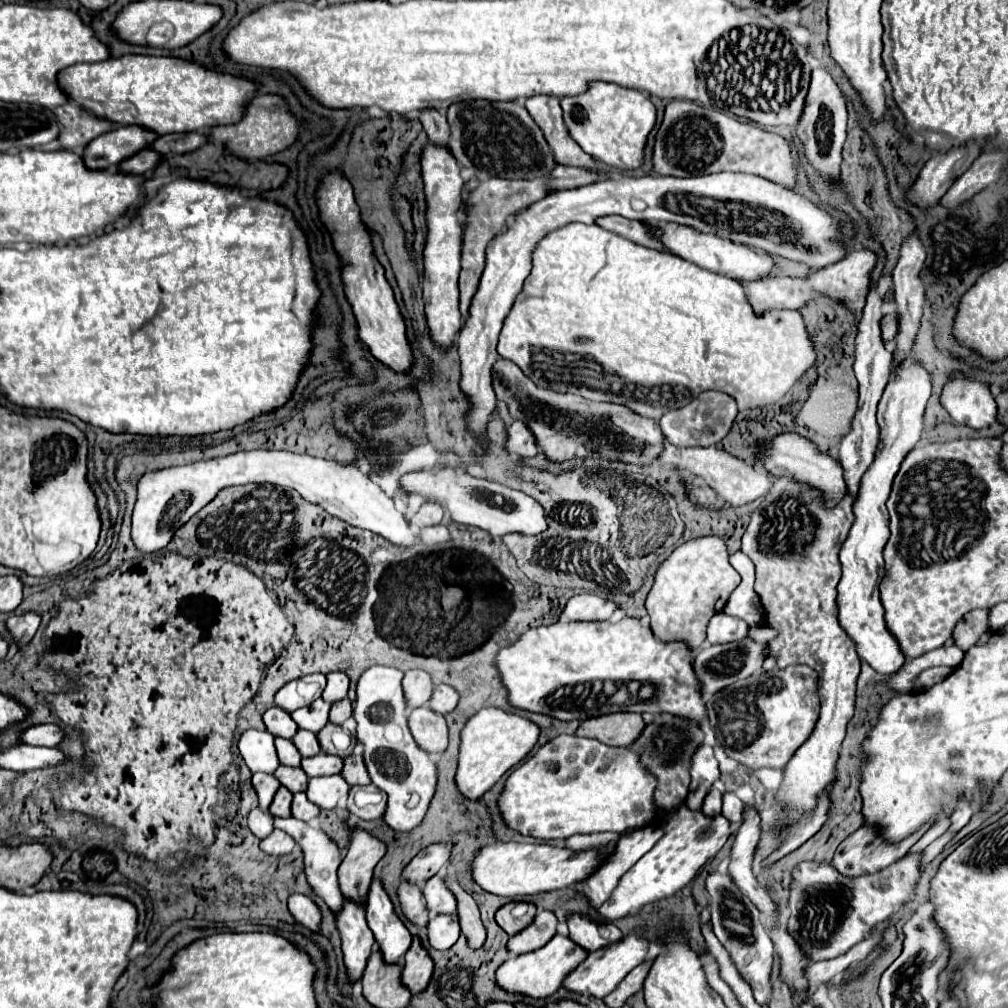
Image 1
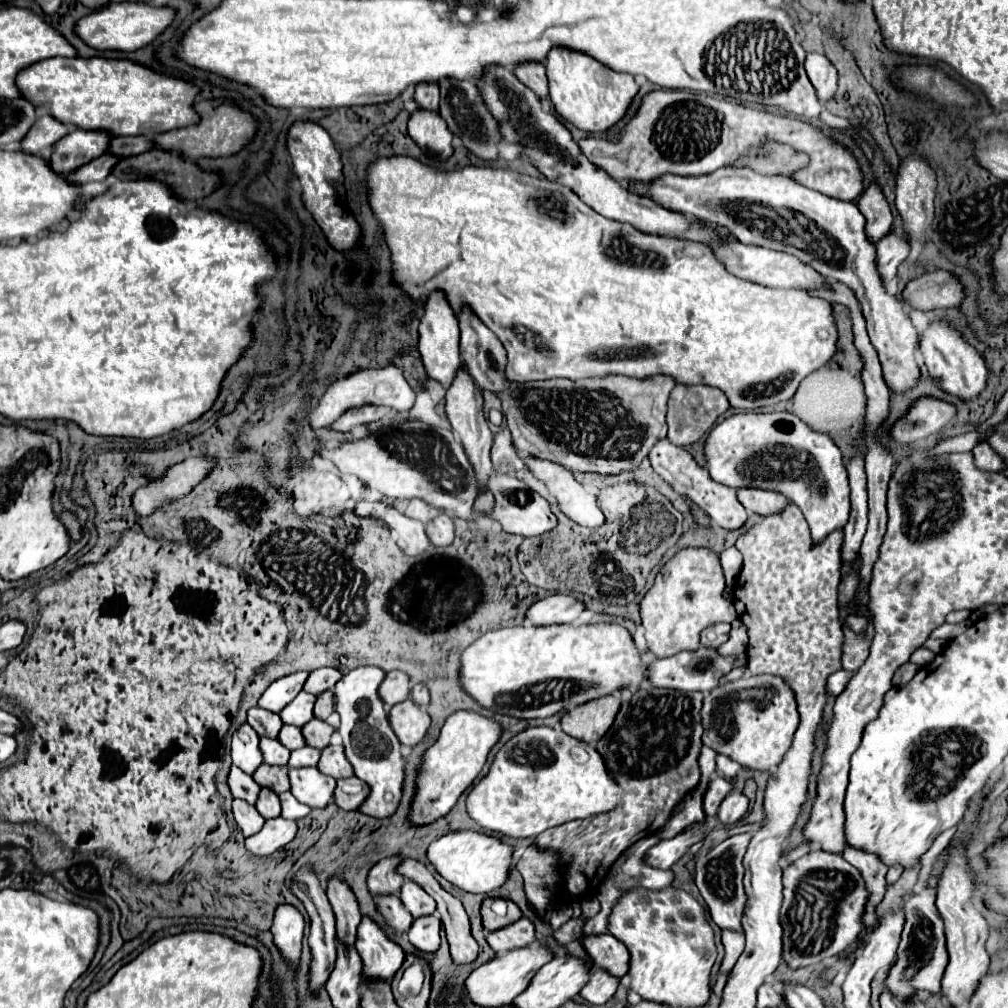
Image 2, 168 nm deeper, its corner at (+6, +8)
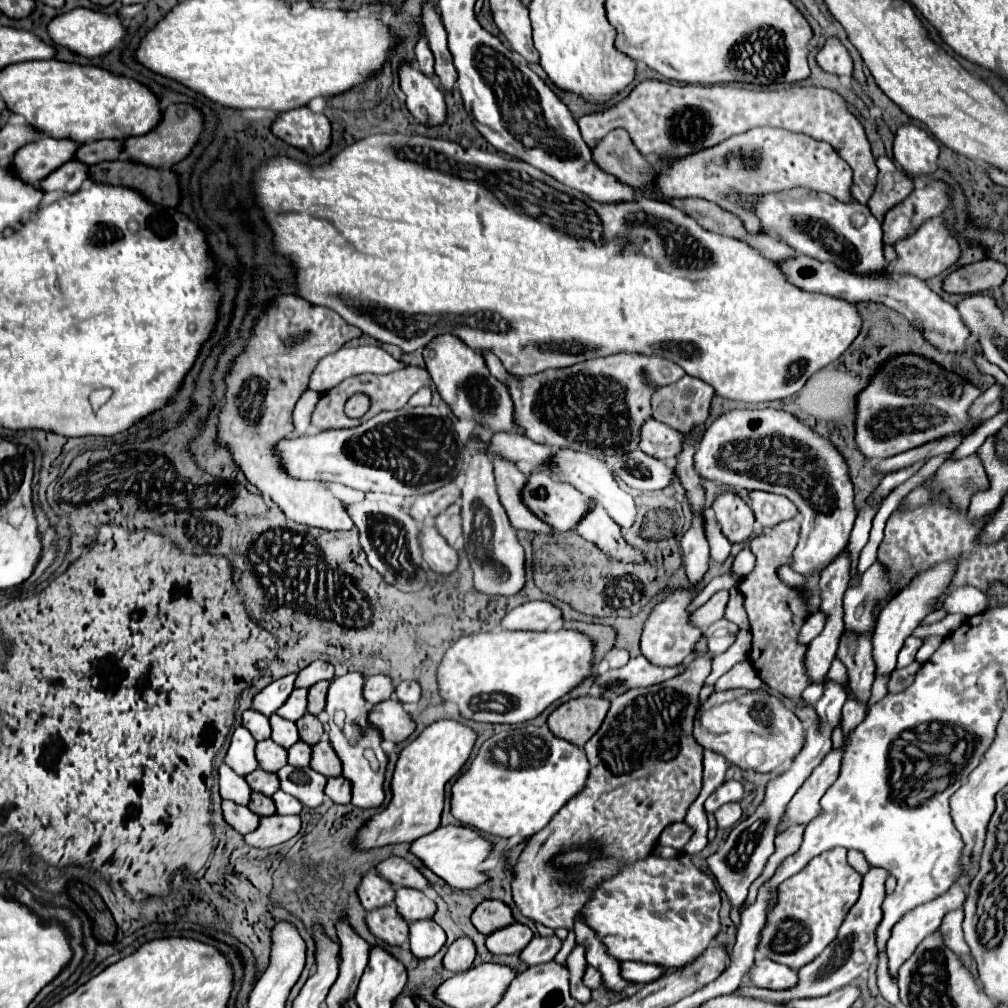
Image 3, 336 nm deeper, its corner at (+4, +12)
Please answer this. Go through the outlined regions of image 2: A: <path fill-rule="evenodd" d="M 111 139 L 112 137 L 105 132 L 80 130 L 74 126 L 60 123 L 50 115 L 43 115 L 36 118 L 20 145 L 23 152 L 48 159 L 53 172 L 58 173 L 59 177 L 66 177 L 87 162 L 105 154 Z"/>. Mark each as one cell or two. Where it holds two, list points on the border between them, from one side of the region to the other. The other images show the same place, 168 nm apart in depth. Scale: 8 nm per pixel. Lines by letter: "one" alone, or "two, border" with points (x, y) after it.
A: two, border (75, 128), (63, 135), (54, 144), (48, 158)

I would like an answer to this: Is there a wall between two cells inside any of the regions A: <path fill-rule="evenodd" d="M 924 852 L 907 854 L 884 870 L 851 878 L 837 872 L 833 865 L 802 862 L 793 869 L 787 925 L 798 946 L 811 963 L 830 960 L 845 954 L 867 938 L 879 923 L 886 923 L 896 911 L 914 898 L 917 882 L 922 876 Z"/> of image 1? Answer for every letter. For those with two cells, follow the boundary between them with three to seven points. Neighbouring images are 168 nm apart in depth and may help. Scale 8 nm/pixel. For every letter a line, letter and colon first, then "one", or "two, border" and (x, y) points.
A: one

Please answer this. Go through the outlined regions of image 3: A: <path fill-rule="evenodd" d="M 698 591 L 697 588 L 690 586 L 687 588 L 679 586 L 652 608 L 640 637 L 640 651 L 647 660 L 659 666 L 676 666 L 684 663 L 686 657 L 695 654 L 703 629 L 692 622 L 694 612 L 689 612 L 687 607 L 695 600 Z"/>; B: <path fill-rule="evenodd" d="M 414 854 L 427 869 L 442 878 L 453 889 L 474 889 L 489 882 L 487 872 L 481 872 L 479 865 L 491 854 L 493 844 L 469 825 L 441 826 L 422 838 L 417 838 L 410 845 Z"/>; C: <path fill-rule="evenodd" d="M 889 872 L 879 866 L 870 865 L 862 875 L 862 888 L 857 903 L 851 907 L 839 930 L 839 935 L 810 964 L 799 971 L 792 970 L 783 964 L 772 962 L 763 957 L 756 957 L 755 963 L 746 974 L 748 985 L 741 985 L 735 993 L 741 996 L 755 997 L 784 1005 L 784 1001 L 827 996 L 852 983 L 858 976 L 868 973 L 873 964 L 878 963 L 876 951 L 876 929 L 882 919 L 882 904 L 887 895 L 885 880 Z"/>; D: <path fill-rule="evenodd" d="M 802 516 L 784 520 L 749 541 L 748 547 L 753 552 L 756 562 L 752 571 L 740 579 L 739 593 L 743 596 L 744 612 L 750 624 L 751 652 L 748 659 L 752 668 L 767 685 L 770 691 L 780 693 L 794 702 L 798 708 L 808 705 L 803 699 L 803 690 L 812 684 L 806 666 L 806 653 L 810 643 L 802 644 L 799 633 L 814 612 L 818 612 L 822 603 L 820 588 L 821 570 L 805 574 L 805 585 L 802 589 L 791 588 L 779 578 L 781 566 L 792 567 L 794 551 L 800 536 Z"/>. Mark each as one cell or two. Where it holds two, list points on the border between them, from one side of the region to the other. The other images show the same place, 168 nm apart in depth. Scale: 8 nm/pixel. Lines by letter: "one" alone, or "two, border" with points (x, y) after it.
A: one
B: one
C: two, border (798, 971), (797, 985), (789, 990), (770, 990), (749, 984)
D: one

